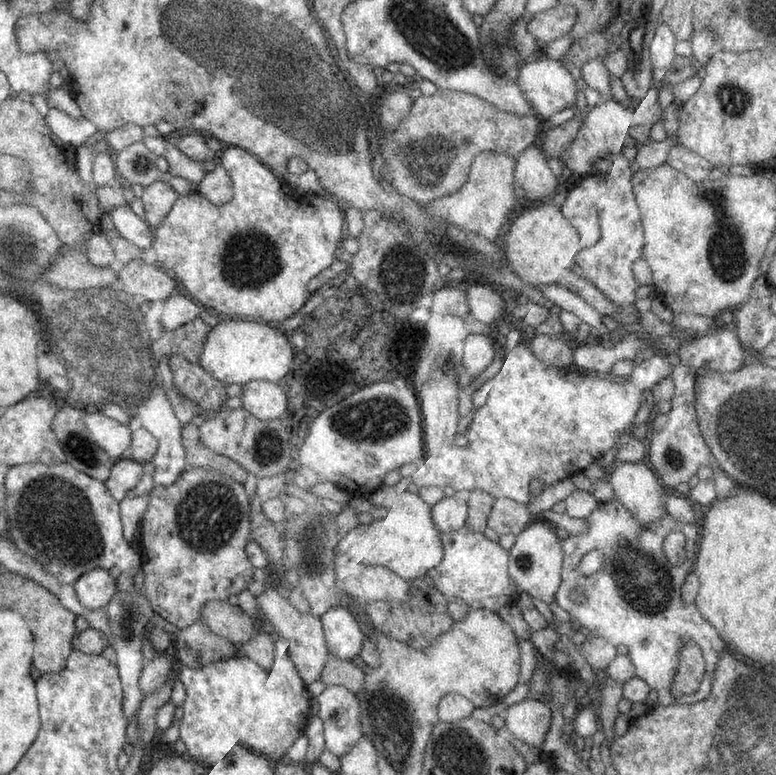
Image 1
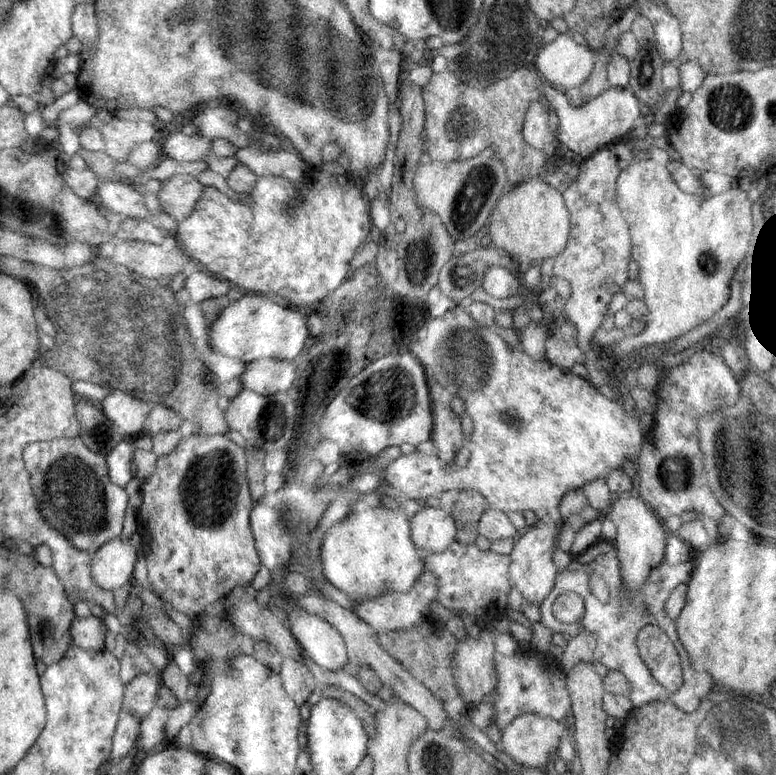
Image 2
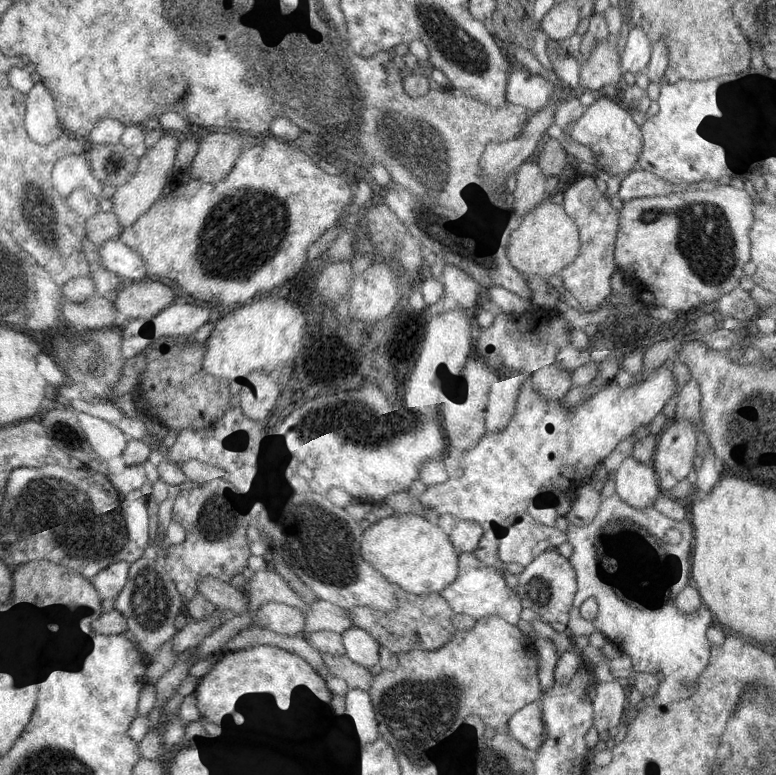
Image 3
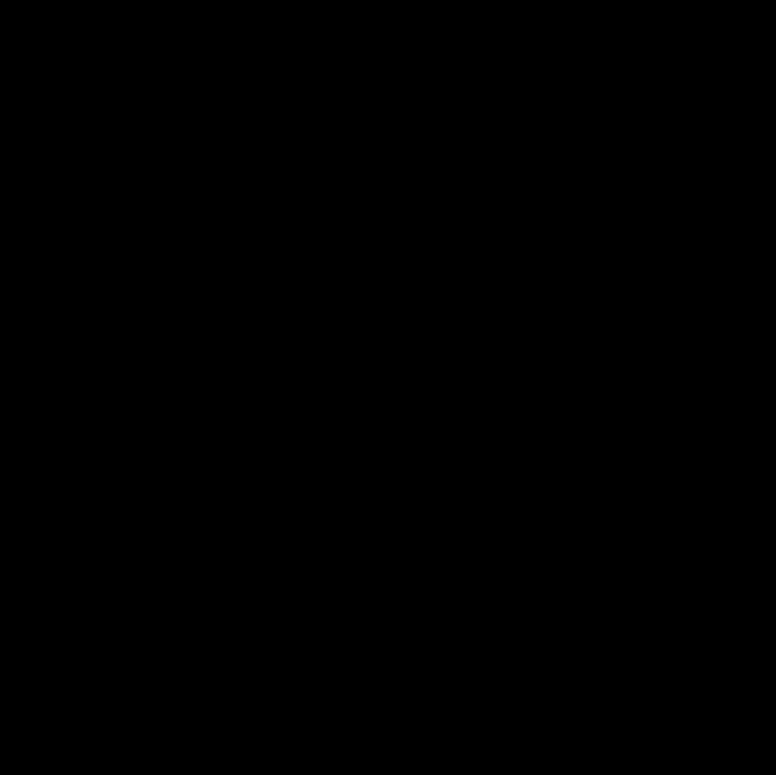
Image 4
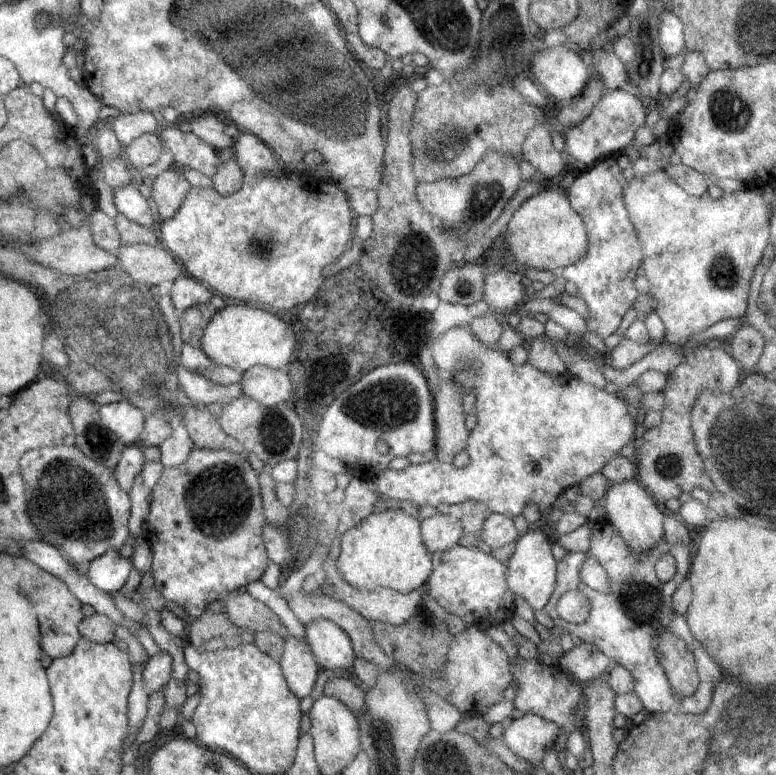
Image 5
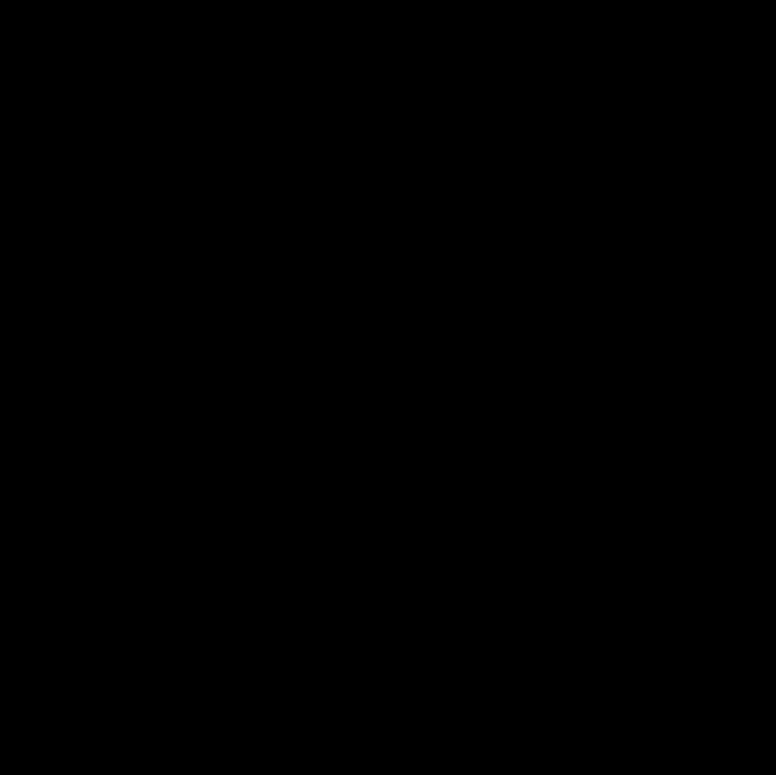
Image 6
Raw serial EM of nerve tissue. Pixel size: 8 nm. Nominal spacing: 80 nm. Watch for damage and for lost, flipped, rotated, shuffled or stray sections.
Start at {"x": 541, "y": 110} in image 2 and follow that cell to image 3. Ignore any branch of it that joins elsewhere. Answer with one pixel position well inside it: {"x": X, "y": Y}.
{"x": 531, "y": 184}

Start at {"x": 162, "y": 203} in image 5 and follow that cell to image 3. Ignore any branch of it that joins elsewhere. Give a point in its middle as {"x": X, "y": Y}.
{"x": 135, "y": 199}

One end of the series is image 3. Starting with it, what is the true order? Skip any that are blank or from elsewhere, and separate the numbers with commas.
3, 1, 5, 2

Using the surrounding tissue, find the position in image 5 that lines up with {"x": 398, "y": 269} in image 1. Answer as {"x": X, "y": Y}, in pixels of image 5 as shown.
{"x": 406, "y": 255}

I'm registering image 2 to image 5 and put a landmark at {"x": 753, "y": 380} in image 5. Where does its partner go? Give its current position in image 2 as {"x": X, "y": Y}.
{"x": 746, "y": 383}

